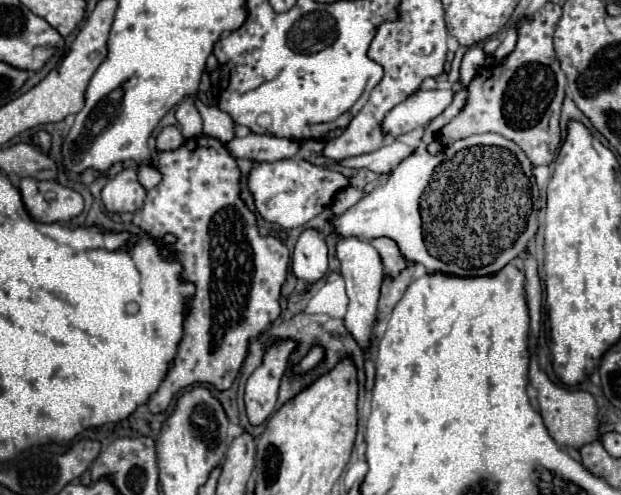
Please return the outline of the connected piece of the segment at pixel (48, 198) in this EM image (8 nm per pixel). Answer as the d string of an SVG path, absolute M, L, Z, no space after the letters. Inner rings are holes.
M22 178L18 184L22 202L36 222L68 222L82 214L82 196L56 182L38 182L34 178Z

